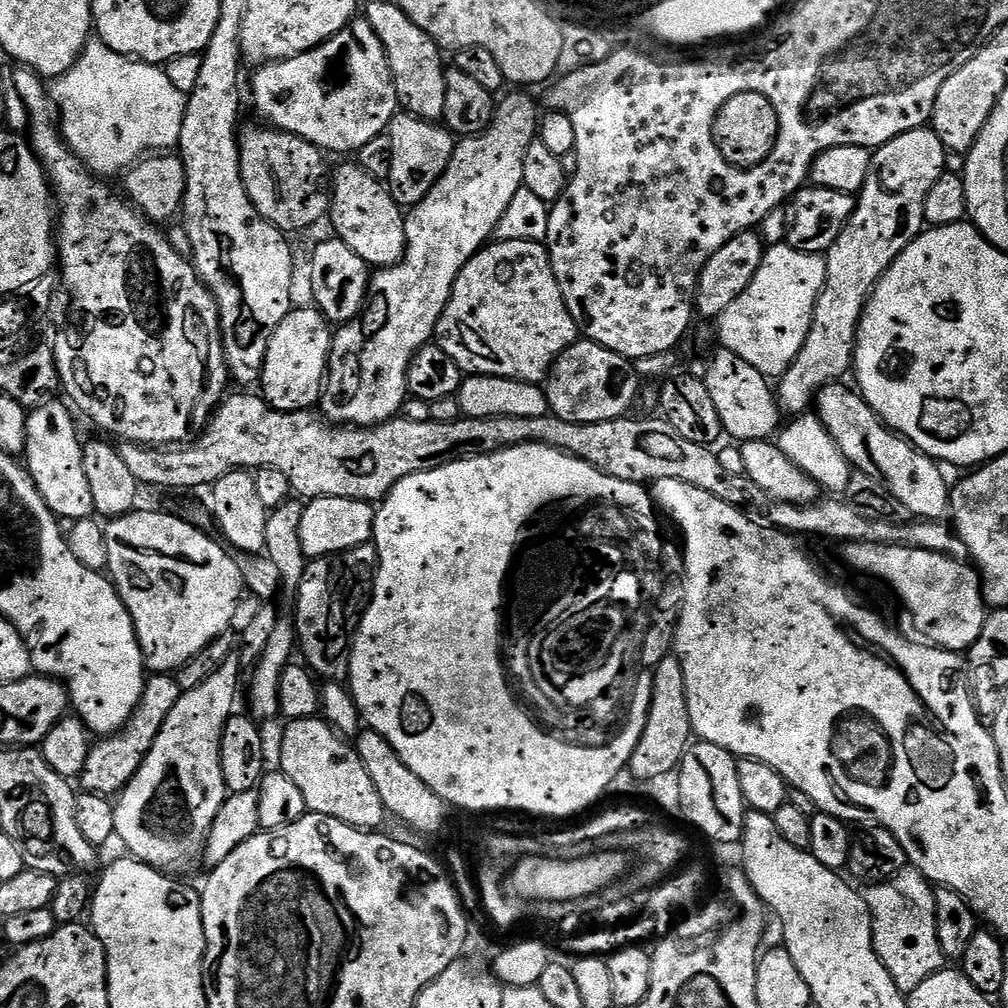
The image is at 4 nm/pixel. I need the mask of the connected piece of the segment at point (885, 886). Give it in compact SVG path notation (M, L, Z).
M909 866L897 876L881 879L869 888L872 889L866 892L866 899L872 915L874 950L900 992L907 994L918 990L926 978L941 971L946 964L942 946L938 946L936 893L933 885L917 868Z

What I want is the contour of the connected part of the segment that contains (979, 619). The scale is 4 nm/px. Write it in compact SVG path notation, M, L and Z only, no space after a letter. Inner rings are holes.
M858 540L843 545L844 560L856 572L865 572L896 591L898 599L904 603L906 611L912 615L912 624L921 632L929 645L942 648L946 652L967 653L973 642L984 629L986 601L982 591L982 581L975 567L963 568L959 559L943 556L921 548L906 548L903 544L877 544L875 540Z

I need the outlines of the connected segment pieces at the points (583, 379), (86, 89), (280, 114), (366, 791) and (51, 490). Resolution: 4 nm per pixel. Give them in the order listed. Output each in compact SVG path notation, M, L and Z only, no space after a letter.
M587 338L577 339L552 363L546 381L551 415L566 422L610 422L627 417L640 396L637 365L606 346Z
M99 38L89 39L78 62L74 62L74 66L65 76L55 77L50 91L56 101L60 131L64 133L65 142L72 149L72 153L101 178L113 178L116 175L119 177L141 158L175 149L179 145L187 95L174 90L163 67L118 54Z
M367 18L353 19L350 27L331 36L324 44L311 48L289 60L277 60L274 64L265 64L255 69L256 77L252 80L252 92L256 95L256 108L265 116L271 127L301 136L315 148L325 153L359 153L370 138L381 135L387 129L393 116L398 112L396 82L384 53L384 47L372 32Z
M323 718L289 720L283 726L278 768L302 790L308 811L338 818L355 828L383 829L384 803L378 790L374 790L374 782L370 782L370 774L366 774L366 766L362 766L355 747Z
M48 398L28 412L26 446L22 456L46 506L50 506L52 513L61 521L75 522L89 519L96 512L96 507L94 494L90 494L90 482L82 470L84 444L76 433L76 424L72 421L71 414L68 413L69 405L64 404L59 404L56 398Z

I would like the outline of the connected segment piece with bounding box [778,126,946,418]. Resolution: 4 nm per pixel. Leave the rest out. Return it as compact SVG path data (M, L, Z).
M928 126L915 128L906 134L898 134L898 138L886 142L881 148L872 152L872 165L866 182L860 187L856 196L856 209L852 211L852 217L849 218L842 234L838 234L834 246L830 246L827 250L826 282L814 306L810 334L796 361L785 370L783 376L779 377L778 403L781 413L792 418L807 413L813 407L816 395L827 384L843 381L844 375L847 372L849 375L853 371L856 358L856 335L864 307L872 297L876 283L884 277L888 267L898 258L898 254L902 254L902 250L906 250L906 246L910 246L910 242L914 242L914 238L925 231L926 194L930 194L930 186L934 186L934 182L938 182L938 178L945 173L945 155L946 149L942 146L938 134Z

